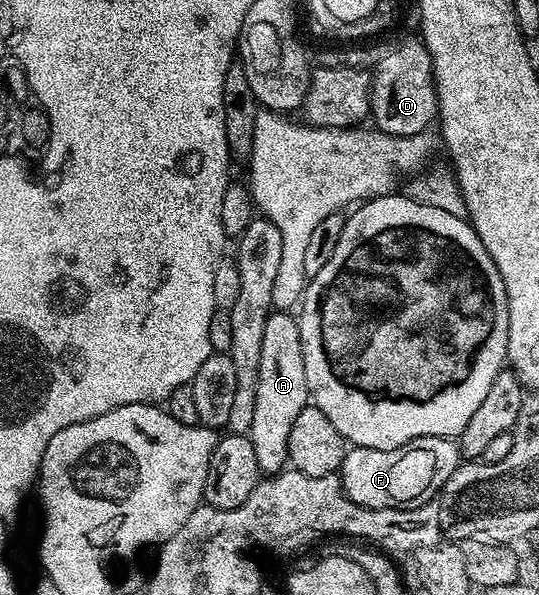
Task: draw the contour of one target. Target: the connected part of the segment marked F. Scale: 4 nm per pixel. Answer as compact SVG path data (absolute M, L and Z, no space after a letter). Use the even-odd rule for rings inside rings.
M428 435L386 451L350 446L345 452L345 460L341 462L339 474L345 496L361 507L407 509L423 505L437 496L458 465L458 444L443 435Z

